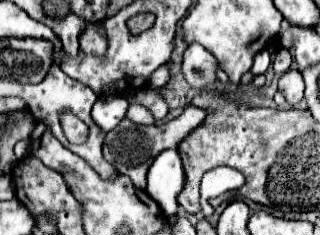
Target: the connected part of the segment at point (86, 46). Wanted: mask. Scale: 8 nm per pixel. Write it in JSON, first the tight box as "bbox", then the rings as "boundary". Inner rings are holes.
{"bbox":[80,24,106,54],"boundary":[[[88,24],[88,28],[84,30],[84,34],[80,36],[80,48],[84,52],[92,52],[92,54],[104,54],[104,48],[106,46],[106,36],[104,32],[98,28],[98,24]]]}

